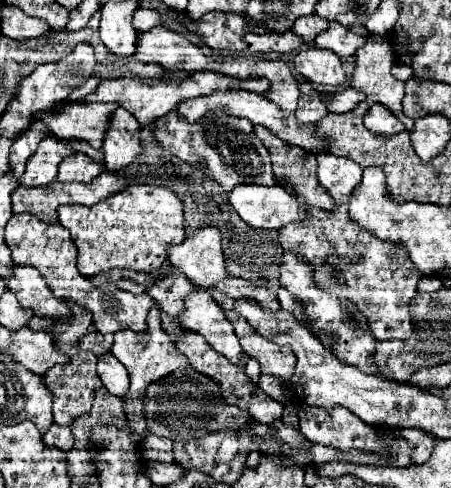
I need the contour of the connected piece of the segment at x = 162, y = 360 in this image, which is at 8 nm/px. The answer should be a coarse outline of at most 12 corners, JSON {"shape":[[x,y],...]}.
{"shape":[[159,307],[147,329],[115,333],[111,353],[131,377],[127,419],[145,437],[143,393],[149,383],[187,367],[163,329]]}

